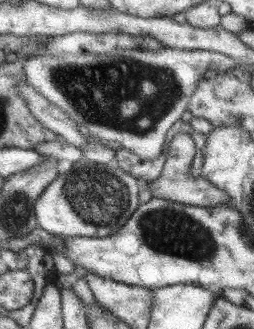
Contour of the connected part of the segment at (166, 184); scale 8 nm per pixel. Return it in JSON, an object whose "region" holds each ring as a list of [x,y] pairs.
{"region":[[[181,133],[167,142],[165,149],[166,161],[159,179],[149,182],[149,191],[158,199],[165,199],[177,204],[194,205],[197,207],[233,206],[232,200],[221,189],[212,185],[203,176],[191,175],[190,160],[195,157],[197,147],[189,135]]]}

